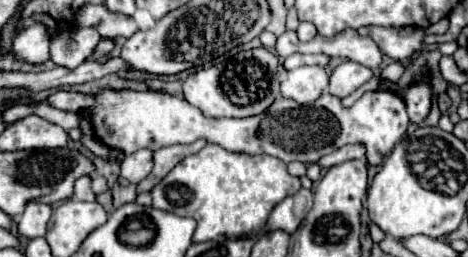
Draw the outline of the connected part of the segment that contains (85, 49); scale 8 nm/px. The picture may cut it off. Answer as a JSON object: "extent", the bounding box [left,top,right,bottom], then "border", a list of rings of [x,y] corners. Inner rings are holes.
{"extent":[51,26,101,68],"border":[[[95,26],[71,28],[51,36],[51,60],[57,66],[77,68],[99,44],[101,34]]]}

